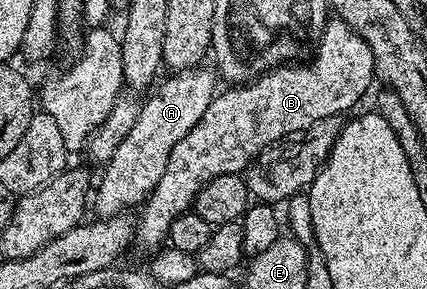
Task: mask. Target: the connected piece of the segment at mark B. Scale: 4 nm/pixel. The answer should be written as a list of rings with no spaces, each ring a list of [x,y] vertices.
[[[332,17],[318,35],[319,43],[315,46],[315,62],[308,66],[300,64],[284,64],[259,75],[254,82],[235,84],[227,91],[216,93],[205,114],[182,136],[174,145],[169,155],[168,164],[161,180],[153,188],[141,209],[137,214],[135,227],[135,242],[143,245],[145,249],[155,252],[167,242],[167,233],[177,220],[177,216],[188,213],[195,205],[197,192],[209,184],[217,176],[229,176],[230,174],[243,174],[251,161],[258,156],[267,146],[271,146],[277,140],[288,138],[290,134],[299,134],[305,128],[317,124],[317,120],[337,118],[346,115],[346,110],[351,110],[367,94],[371,82],[375,78],[375,65],[373,54],[369,52],[369,46],[365,44],[349,24],[345,24],[340,18]]]

